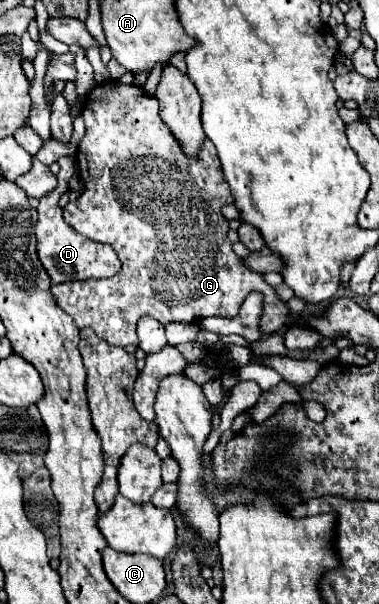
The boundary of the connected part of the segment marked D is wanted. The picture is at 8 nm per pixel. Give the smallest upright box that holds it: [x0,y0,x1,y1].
[36,156,120,284]

